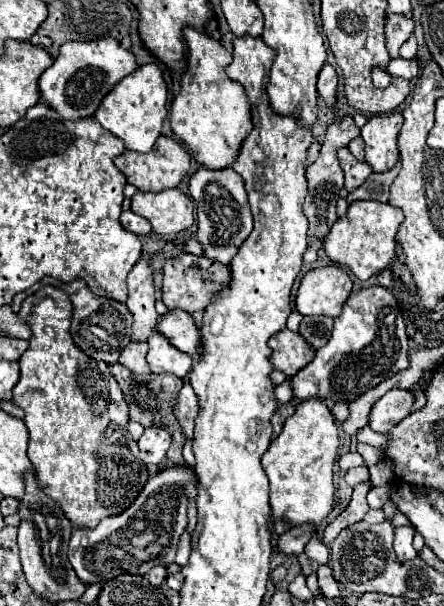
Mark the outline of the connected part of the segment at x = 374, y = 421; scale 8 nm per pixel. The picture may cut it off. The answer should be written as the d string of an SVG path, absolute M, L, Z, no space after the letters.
M391 390L383 398L377 400L377 404L371 410L369 416L369 426L375 432L389 432L393 426L397 426L411 410L413 406L413 396L409 390Z

